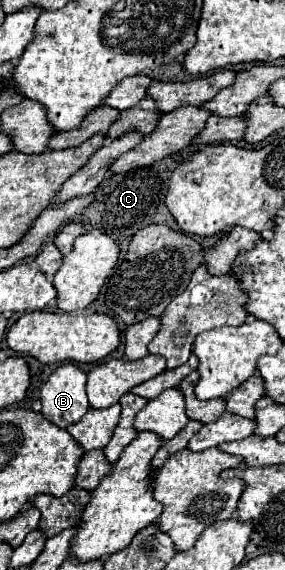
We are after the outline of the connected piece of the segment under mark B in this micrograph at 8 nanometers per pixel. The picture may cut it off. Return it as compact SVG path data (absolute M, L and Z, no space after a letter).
M74 364L58 366L40 390L42 416L60 428L78 422L90 408L86 398L86 374Z

